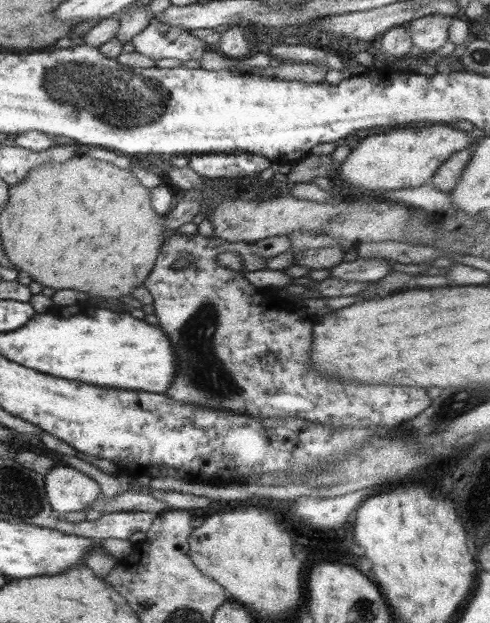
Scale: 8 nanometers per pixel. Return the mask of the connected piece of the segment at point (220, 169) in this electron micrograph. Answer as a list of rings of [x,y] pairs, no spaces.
[[[241,152],[191,154],[186,157],[187,167],[191,167],[199,176],[213,178],[216,182],[220,178],[236,180],[247,174],[259,174],[272,164],[265,156]]]

